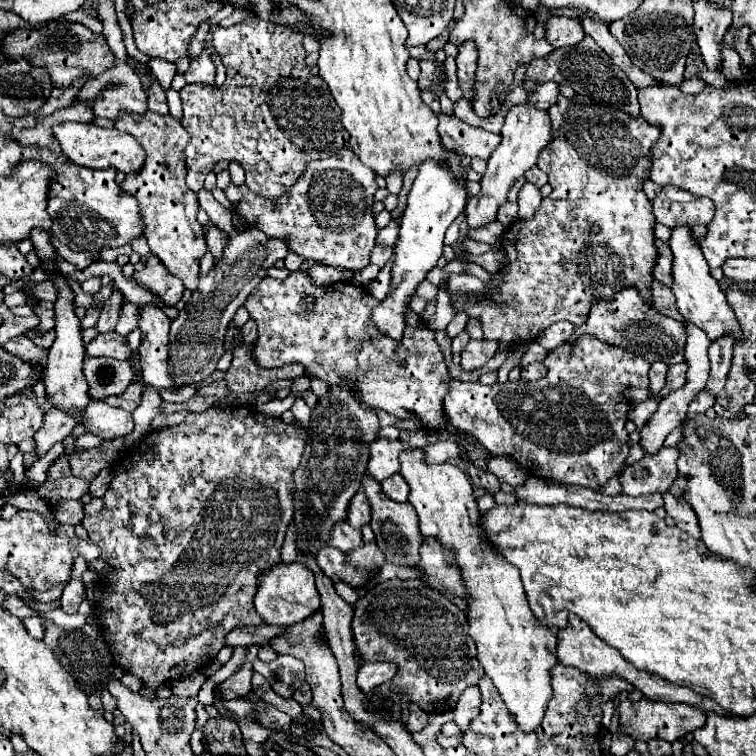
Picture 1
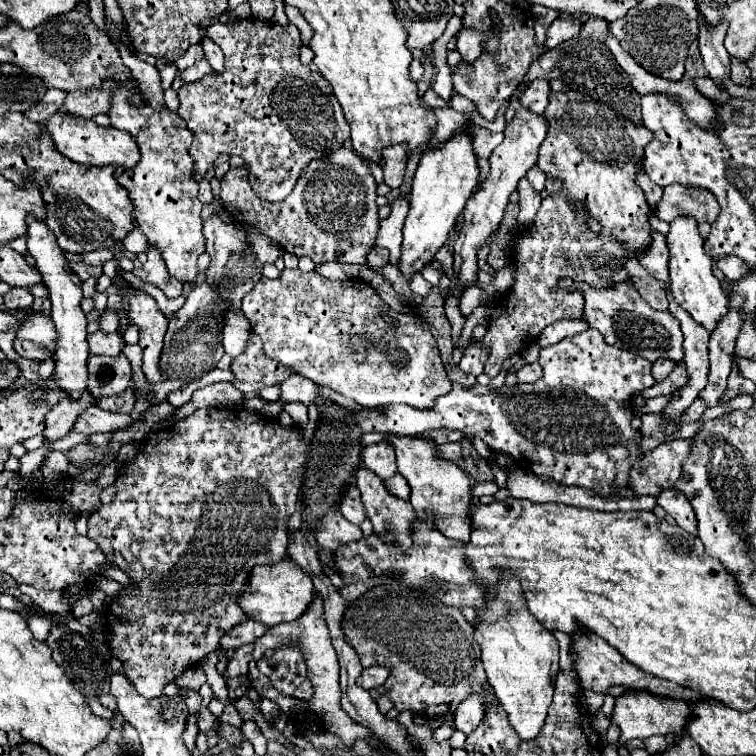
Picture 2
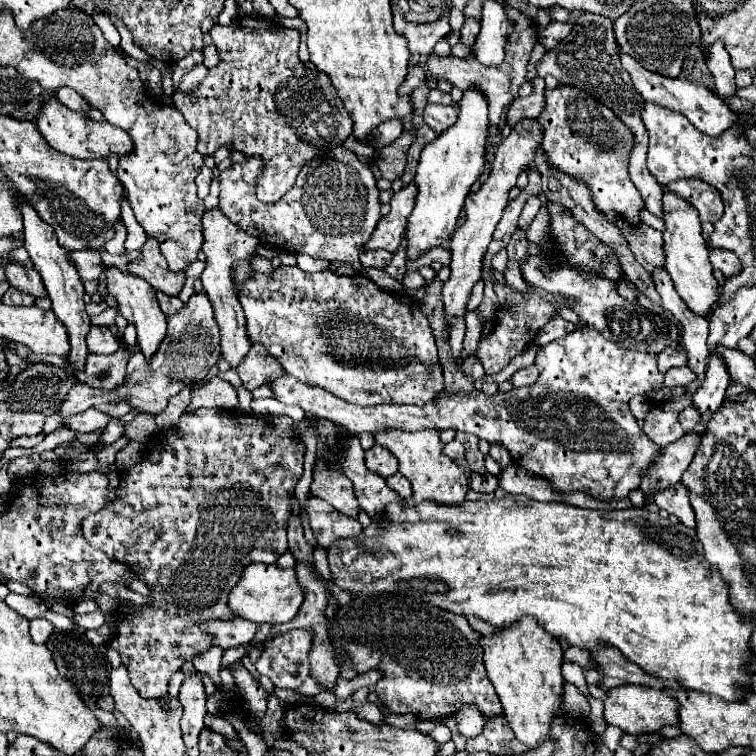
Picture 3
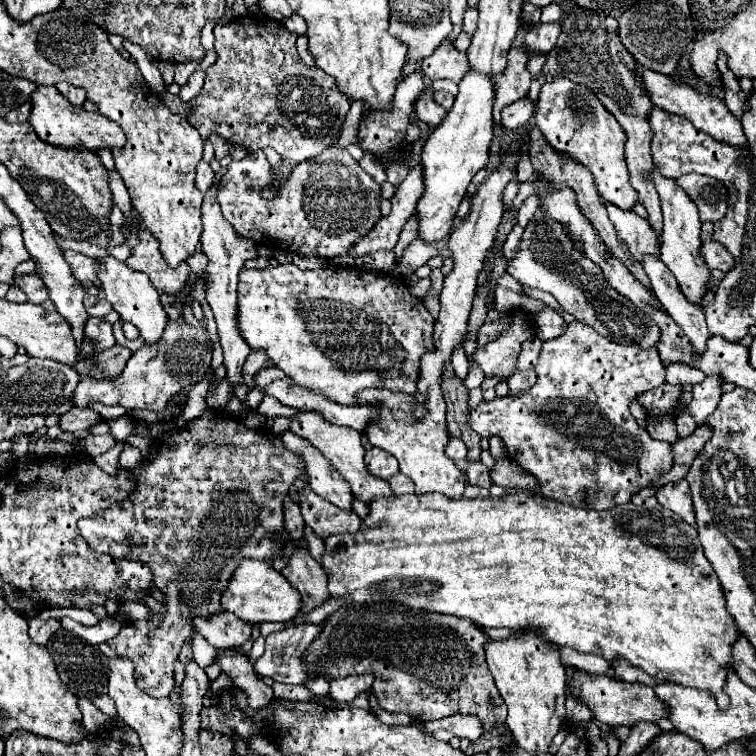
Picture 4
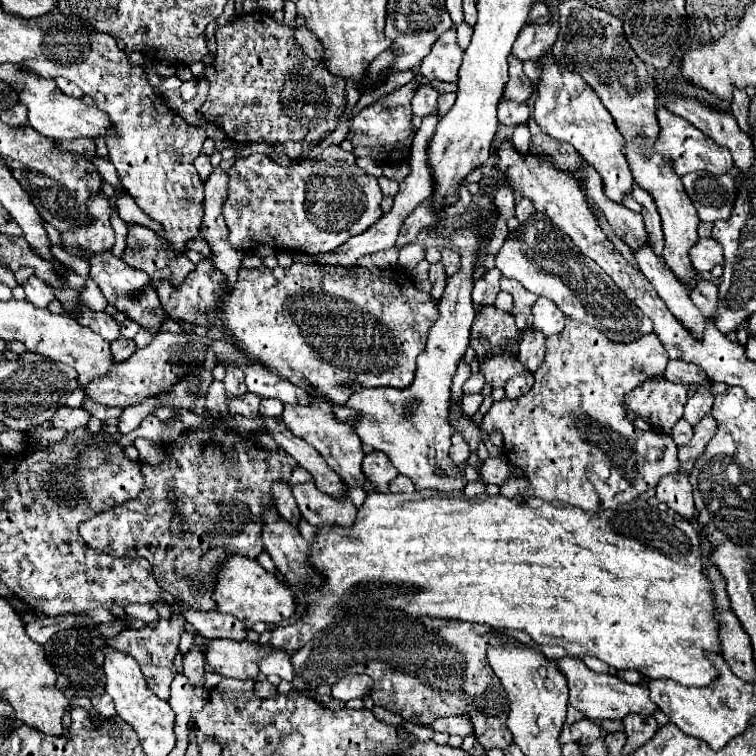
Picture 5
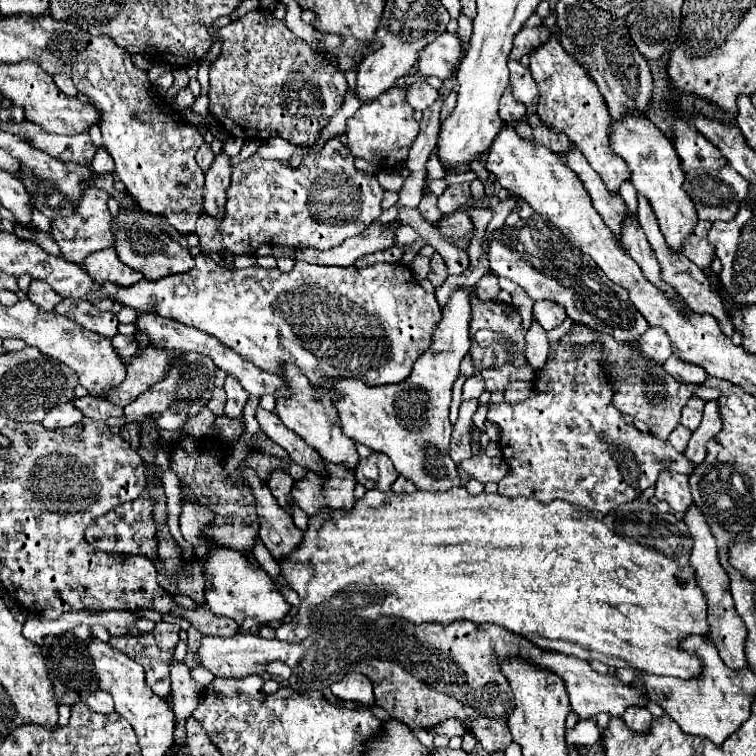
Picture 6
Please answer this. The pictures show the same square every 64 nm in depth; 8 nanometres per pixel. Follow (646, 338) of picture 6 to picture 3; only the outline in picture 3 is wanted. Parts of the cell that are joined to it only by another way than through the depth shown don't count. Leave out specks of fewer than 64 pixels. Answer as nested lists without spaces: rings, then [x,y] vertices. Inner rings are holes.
[[[580,324],[574,332],[562,336],[560,340],[554,340],[544,348],[544,370],[540,372],[540,378],[536,384],[528,388],[514,388],[504,394],[486,396],[484,392],[470,392],[466,394],[454,394],[454,396],[440,396],[438,402],[428,402],[424,406],[406,406],[406,404],[380,404],[380,406],[352,406],[322,388],[300,384],[298,380],[292,380],[292,376],[284,374],[280,378],[274,378],[268,382],[268,386],[274,392],[274,398],[288,406],[300,406],[304,412],[316,414],[320,418],[332,420],[340,426],[346,426],[354,434],[362,432],[380,432],[388,428],[398,428],[406,432],[416,432],[420,428],[436,428],[436,430],[462,430],[470,432],[478,438],[484,438],[488,442],[502,444],[512,460],[536,476],[542,476],[548,480],[554,492],[560,494],[572,494],[572,492],[586,492],[596,500],[622,500],[628,498],[628,494],[636,488],[640,488],[640,482],[644,478],[644,472],[654,466],[656,458],[660,456],[662,446],[654,444],[642,428],[636,424],[636,418],[628,410],[628,400],[636,394],[646,394],[664,382],[664,374],[658,370],[656,354],[648,352],[636,352],[616,346],[614,342],[606,340],[596,328],[588,324]]]

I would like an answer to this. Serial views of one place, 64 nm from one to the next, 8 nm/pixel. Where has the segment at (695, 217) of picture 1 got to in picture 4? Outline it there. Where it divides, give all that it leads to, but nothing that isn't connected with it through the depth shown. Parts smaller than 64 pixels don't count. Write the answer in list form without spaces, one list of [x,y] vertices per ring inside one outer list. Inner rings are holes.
[[[684,174],[676,180],[682,190],[698,206],[700,220],[716,222],[726,216],[728,210],[728,188],[724,182],[704,174]]]

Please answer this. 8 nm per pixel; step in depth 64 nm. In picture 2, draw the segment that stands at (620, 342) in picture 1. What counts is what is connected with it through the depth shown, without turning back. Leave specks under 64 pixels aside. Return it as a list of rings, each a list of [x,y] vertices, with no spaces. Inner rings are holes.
[[[564,278],[560,280],[560,288],[564,290],[580,290],[584,294],[584,320],[590,324],[590,328],[596,328],[602,332],[602,336],[608,340],[608,344],[616,344],[624,350],[640,352],[646,360],[656,362],[658,358],[668,360],[682,360],[682,330],[678,320],[670,312],[660,312],[648,306],[648,302],[642,300],[638,290],[632,284],[614,284],[606,288],[592,288],[590,284],[580,284],[576,280]]]

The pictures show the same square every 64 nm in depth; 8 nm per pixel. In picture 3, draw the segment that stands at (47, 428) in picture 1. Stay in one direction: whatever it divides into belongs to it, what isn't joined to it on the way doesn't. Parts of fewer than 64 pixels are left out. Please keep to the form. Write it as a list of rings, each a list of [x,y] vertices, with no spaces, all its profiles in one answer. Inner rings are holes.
[[[202,292],[198,296],[192,296],[178,314],[168,318],[168,334],[162,340],[156,354],[150,358],[150,362],[144,362],[142,352],[132,354],[126,368],[126,380],[122,386],[114,390],[102,390],[102,388],[92,388],[84,382],[76,382],[76,386],[68,392],[66,400],[58,408],[62,414],[62,422],[70,414],[84,412],[104,402],[120,402],[120,400],[128,402],[130,408],[136,408],[140,412],[160,414],[168,406],[170,396],[178,394],[182,388],[200,382],[208,374],[208,368],[218,362],[218,358],[220,358],[220,334],[216,320],[212,316],[212,306],[206,294]]]

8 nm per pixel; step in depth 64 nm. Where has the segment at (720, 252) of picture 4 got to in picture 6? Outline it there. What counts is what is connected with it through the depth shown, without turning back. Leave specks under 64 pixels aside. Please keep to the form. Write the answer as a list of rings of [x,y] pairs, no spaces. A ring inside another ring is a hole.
[[[690,234],[680,250],[686,258],[690,258],[698,268],[706,270],[714,258],[714,248],[708,244],[706,238],[698,238],[694,234]]]

